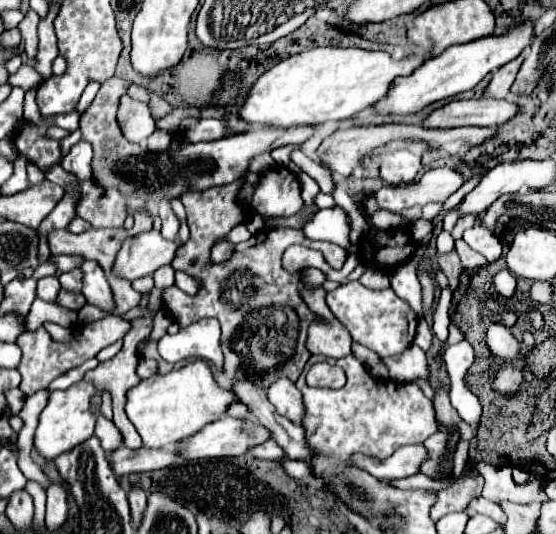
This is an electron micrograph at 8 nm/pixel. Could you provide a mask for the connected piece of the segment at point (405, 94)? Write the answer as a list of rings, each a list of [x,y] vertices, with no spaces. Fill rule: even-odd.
[[[523,23],[519,27],[513,27],[507,35],[491,35],[483,39],[475,39],[463,45],[451,45],[447,47],[439,57],[431,57],[413,75],[405,75],[401,79],[393,79],[393,87],[389,87],[385,99],[377,103],[377,115],[411,115],[419,113],[425,107],[449,99],[457,93],[465,93],[473,89],[487,73],[495,71],[497,67],[503,67],[511,59],[515,59],[527,45],[533,35],[533,25]]]

